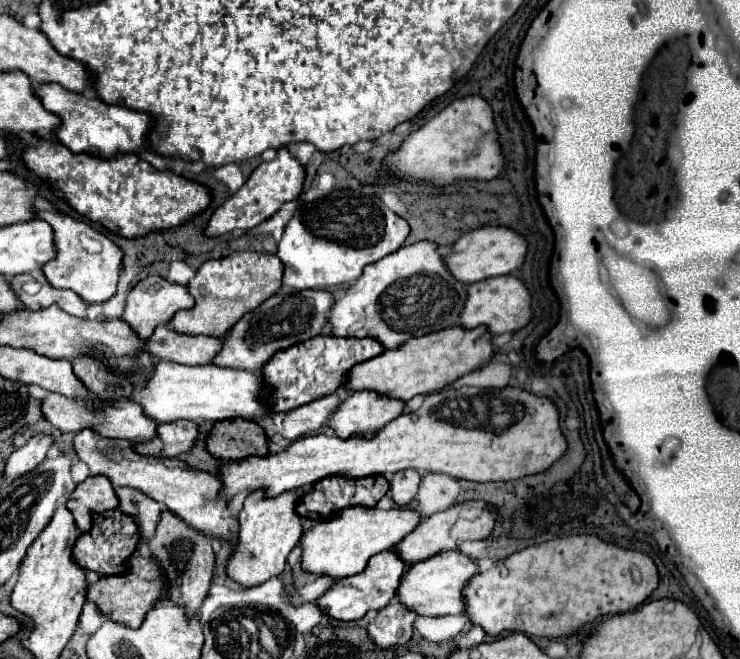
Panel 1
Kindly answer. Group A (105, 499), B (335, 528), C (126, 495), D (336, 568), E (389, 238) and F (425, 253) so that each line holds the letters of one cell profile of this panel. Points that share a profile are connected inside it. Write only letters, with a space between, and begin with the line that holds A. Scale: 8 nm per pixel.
A
B D
C
E
F

